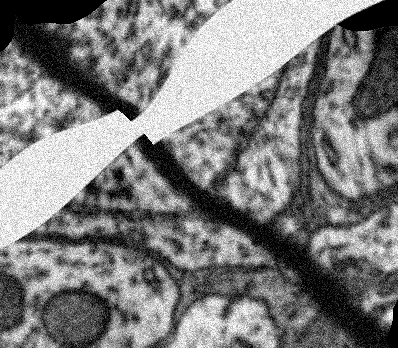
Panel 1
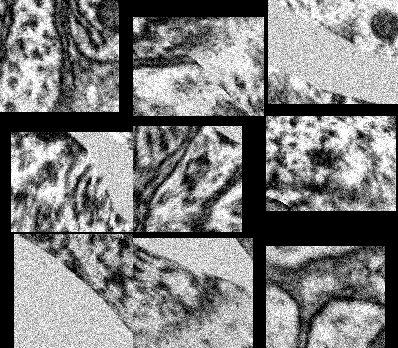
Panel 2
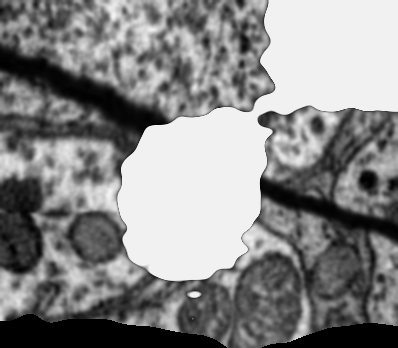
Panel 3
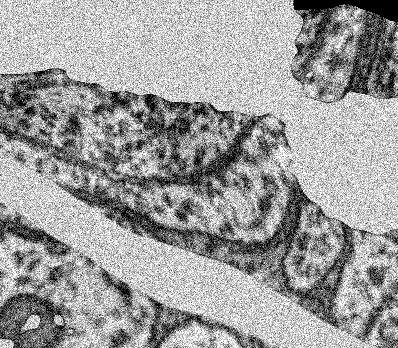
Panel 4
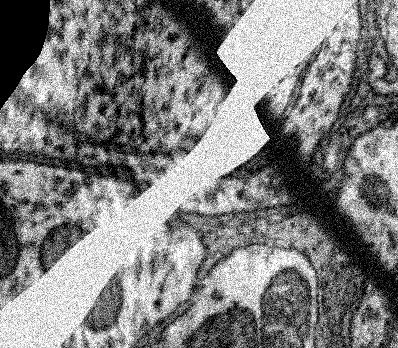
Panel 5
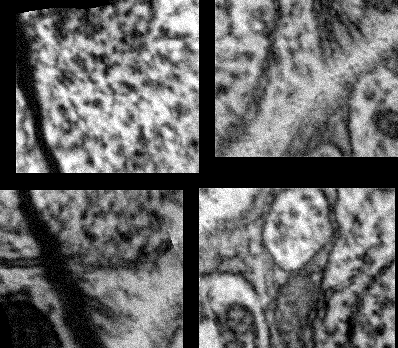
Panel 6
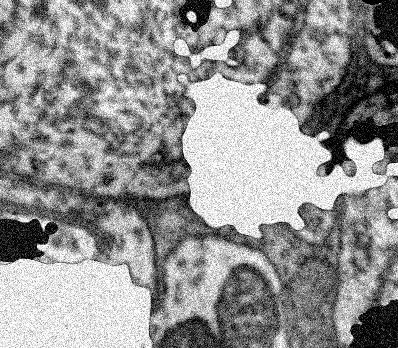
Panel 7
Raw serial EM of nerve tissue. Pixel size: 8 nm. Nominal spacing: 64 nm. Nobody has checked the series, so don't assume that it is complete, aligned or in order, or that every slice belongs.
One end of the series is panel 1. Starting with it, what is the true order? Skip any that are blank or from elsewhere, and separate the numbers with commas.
1, 4, 6, 5, 7, 2, 3

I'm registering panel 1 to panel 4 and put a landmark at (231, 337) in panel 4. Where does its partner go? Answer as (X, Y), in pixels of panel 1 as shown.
(252, 311)

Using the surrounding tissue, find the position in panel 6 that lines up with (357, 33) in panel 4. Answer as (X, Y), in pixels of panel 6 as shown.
(304, 1)

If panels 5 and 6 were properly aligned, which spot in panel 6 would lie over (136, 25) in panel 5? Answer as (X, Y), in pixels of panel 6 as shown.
(77, 135)

